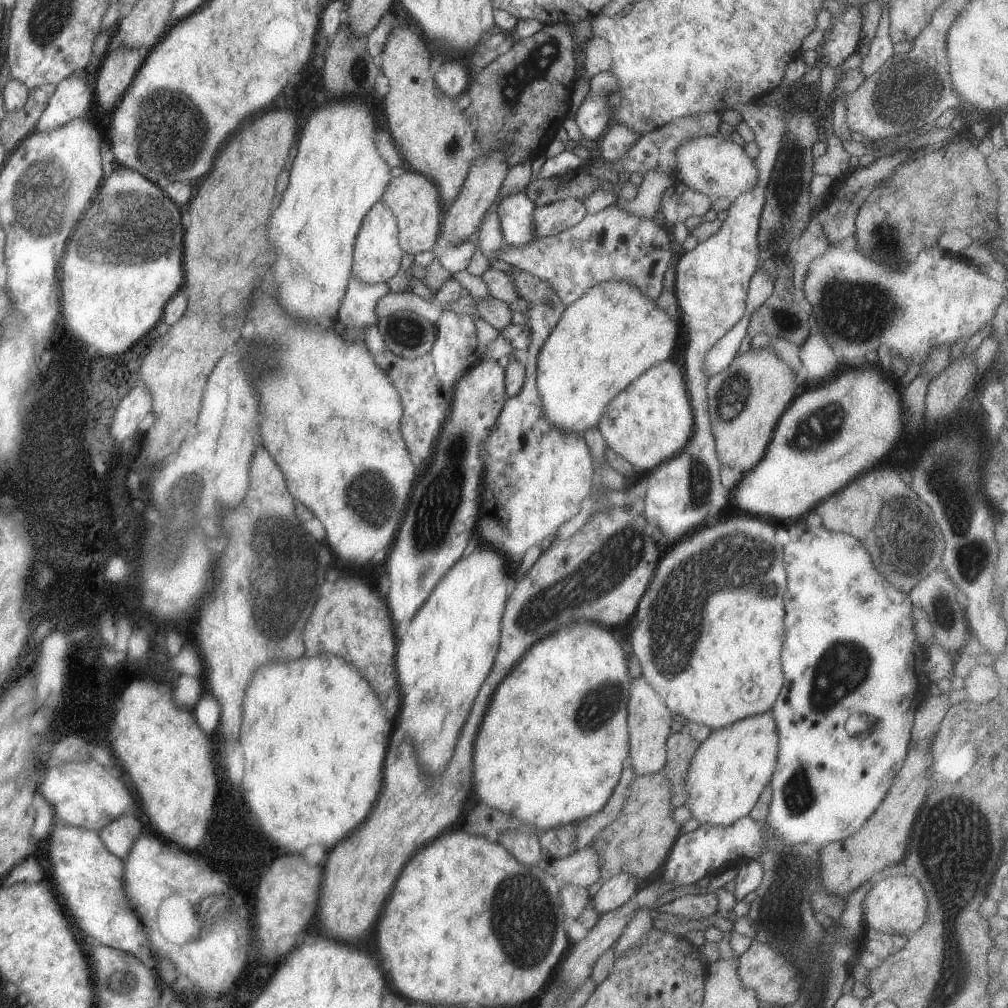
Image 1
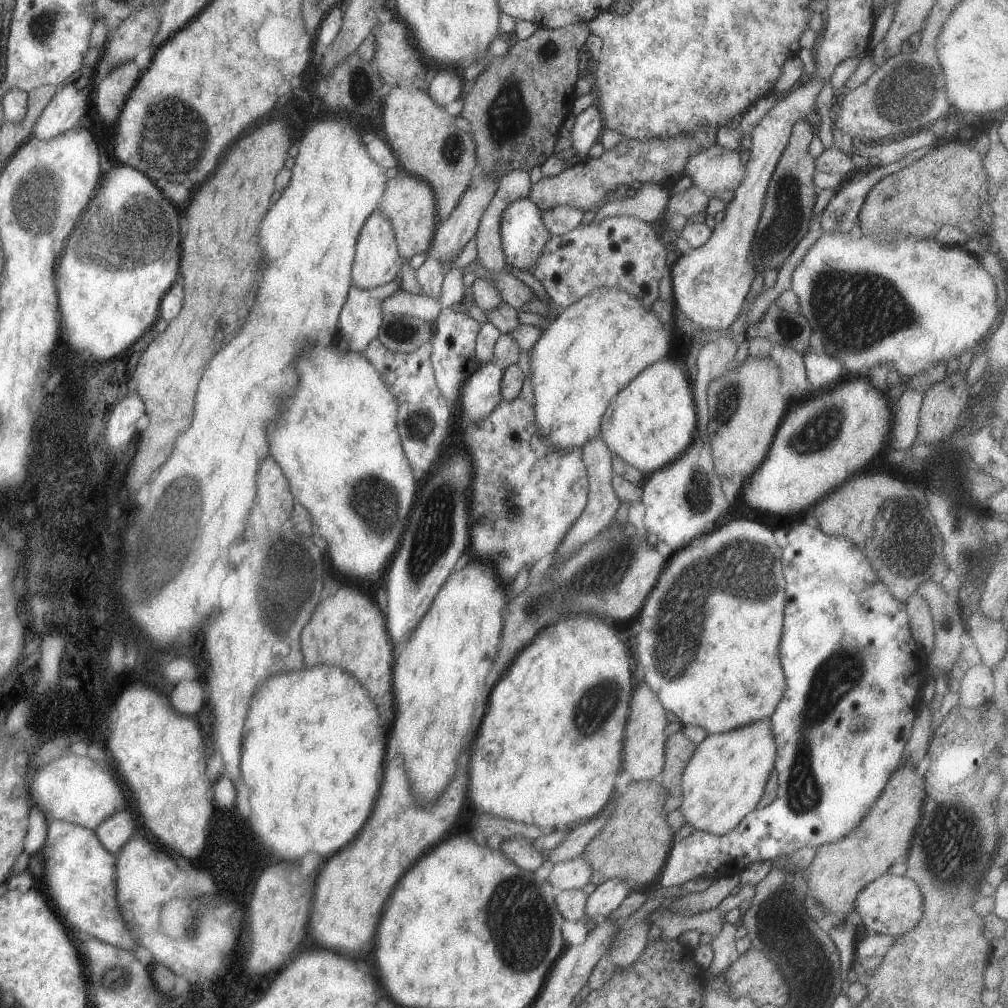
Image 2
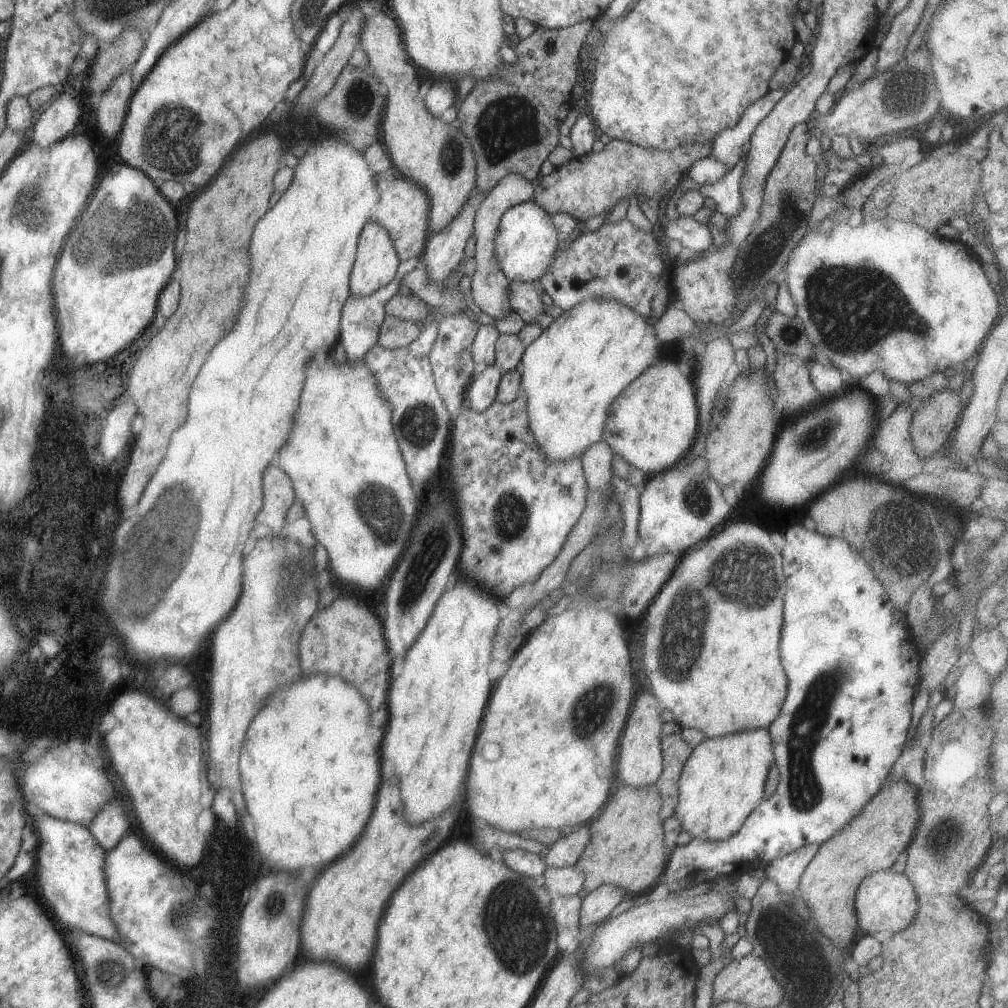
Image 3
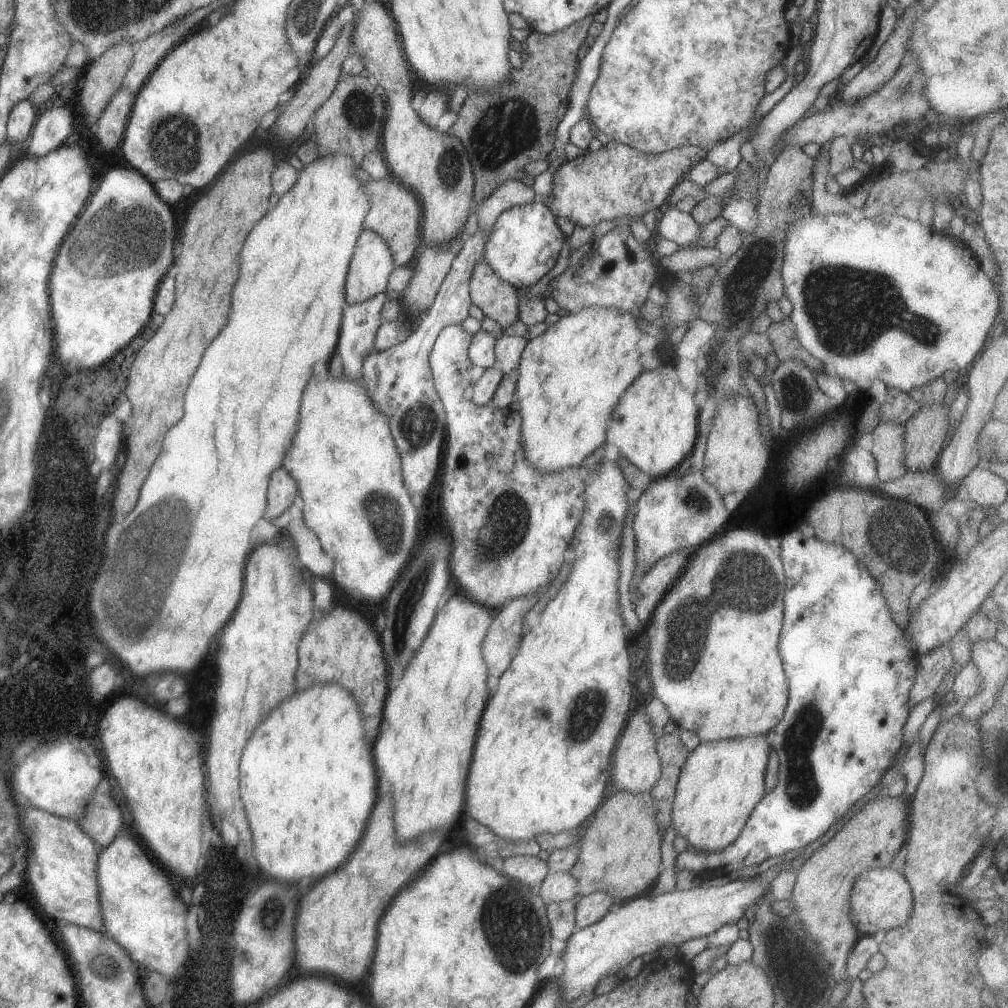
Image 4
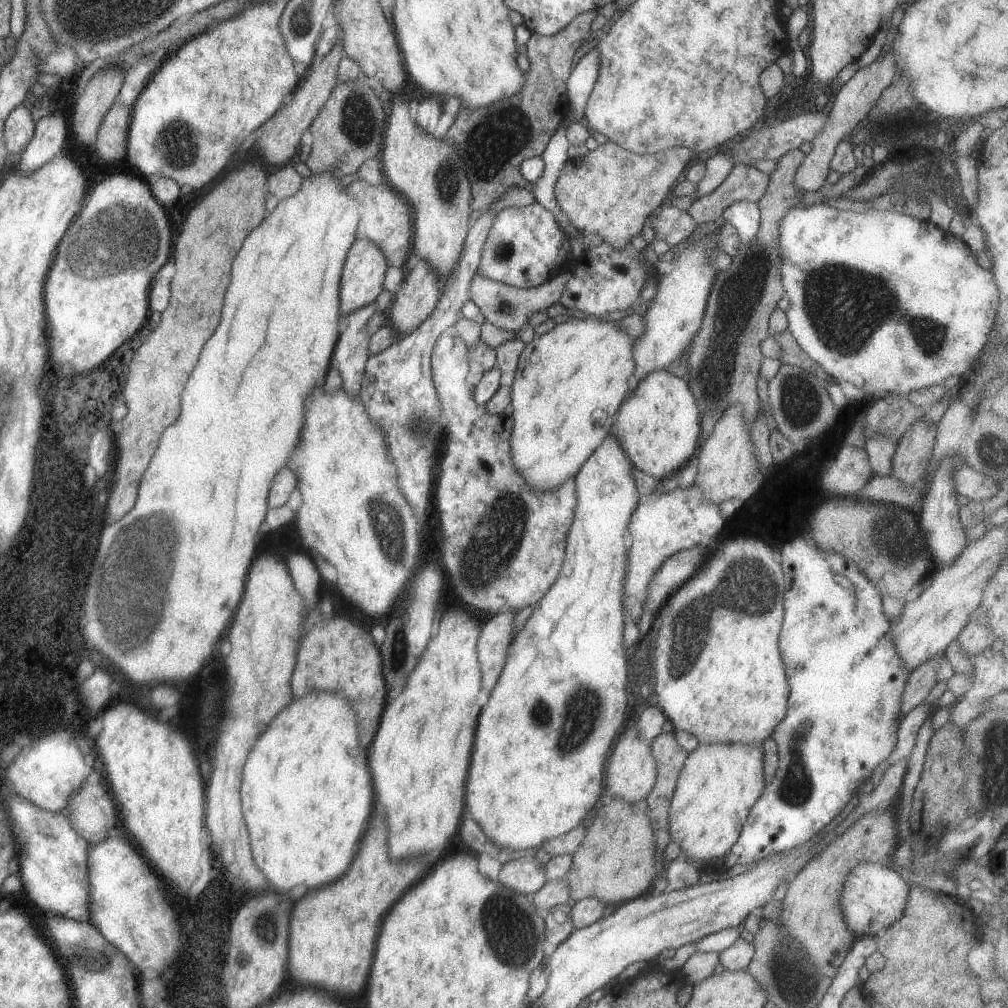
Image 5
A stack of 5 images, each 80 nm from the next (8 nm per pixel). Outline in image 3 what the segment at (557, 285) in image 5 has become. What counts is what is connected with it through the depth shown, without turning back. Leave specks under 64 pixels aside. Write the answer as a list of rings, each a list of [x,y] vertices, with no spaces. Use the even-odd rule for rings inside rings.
[[[518,173],[509,174],[494,186],[489,195],[478,205],[475,214],[475,232],[473,235],[476,237],[475,258],[477,268],[474,276],[472,276],[471,291],[476,306],[496,319],[505,317],[512,311],[507,295],[510,281],[503,273],[495,251],[495,236],[498,232],[498,225],[506,209],[524,201],[532,201],[534,191],[532,181],[529,181],[525,176]]]

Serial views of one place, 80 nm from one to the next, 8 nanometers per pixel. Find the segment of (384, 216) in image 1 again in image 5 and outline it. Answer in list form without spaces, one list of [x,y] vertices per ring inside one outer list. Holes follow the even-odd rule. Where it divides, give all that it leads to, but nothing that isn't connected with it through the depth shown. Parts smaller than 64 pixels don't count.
[[[356,239],[350,247],[340,281],[340,310],[346,316],[367,304],[372,304],[384,290],[384,277],[389,264],[381,248],[368,239]]]

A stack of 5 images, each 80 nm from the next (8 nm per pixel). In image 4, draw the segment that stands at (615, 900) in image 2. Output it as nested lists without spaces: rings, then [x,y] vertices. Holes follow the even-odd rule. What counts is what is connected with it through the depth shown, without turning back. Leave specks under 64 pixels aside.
[[[596,891],[585,897],[577,898],[575,908],[576,927],[583,929],[602,920],[610,910],[610,906],[618,903],[615,896],[606,891]]]

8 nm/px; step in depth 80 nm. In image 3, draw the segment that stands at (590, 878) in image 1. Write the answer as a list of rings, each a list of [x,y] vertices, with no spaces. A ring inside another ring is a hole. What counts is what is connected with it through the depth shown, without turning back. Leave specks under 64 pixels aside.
[[[576,865],[560,868],[547,866],[543,875],[544,886],[552,896],[578,895],[585,883],[584,874]]]

